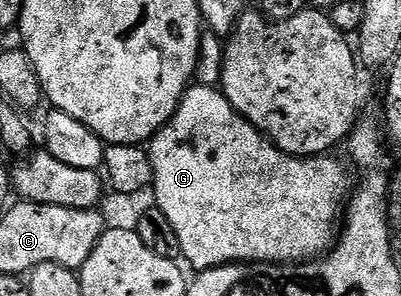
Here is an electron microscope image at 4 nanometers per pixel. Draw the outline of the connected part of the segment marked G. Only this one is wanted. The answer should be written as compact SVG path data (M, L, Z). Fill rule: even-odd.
M191 85L180 100L176 112L168 120L168 124L164 124L164 128L160 128L157 134L150 139L148 153L154 169L152 195L154 194L155 200L158 201L155 202L157 209L162 210L164 216L168 216L168 224L172 224L172 229L176 231L176 240L181 257L186 257L195 266L195 271L214 272L217 266L226 266L229 262L231 264L239 262L297 264L317 259L319 256L325 255L335 245L340 211L343 209L348 198L348 191L351 189L350 178L346 175L345 168L336 159L330 158L334 156L299 156L297 154L286 154L283 150L279 150L266 134L258 130L244 115L238 113L237 108L226 99L226 95L222 93L221 89L213 86Z

